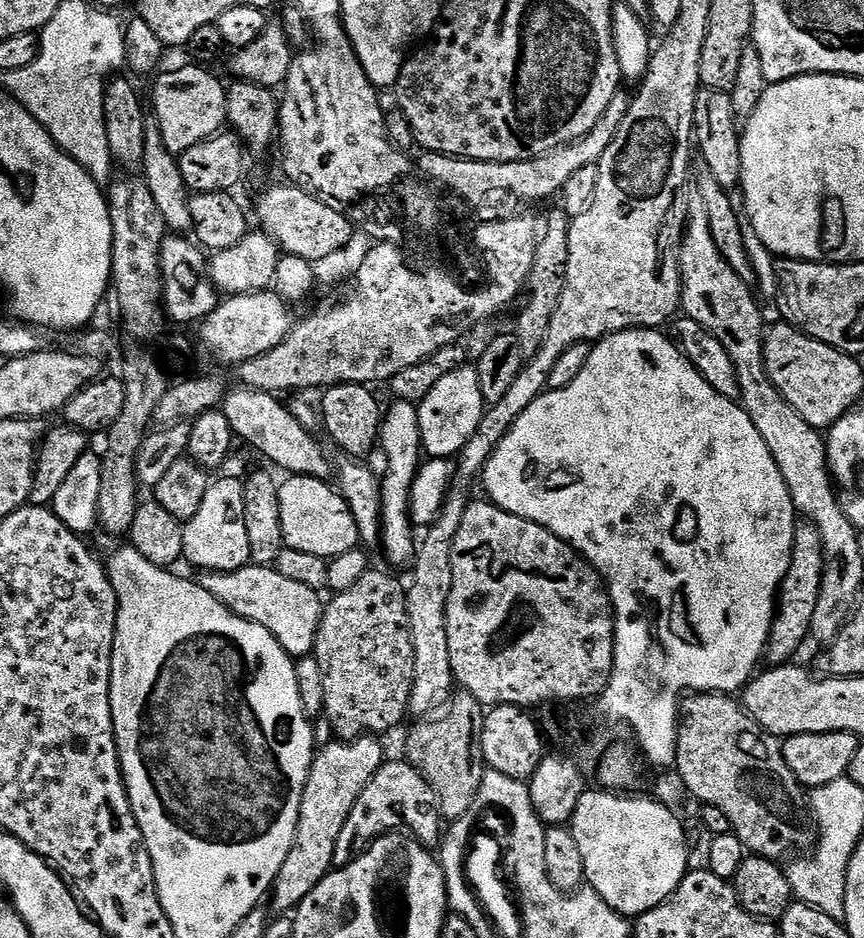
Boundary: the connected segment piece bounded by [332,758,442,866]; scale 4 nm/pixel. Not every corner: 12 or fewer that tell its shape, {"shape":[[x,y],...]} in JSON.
{"shape":[[389,759],[354,802],[333,865],[403,826],[442,839],[436,795],[407,759]]}

